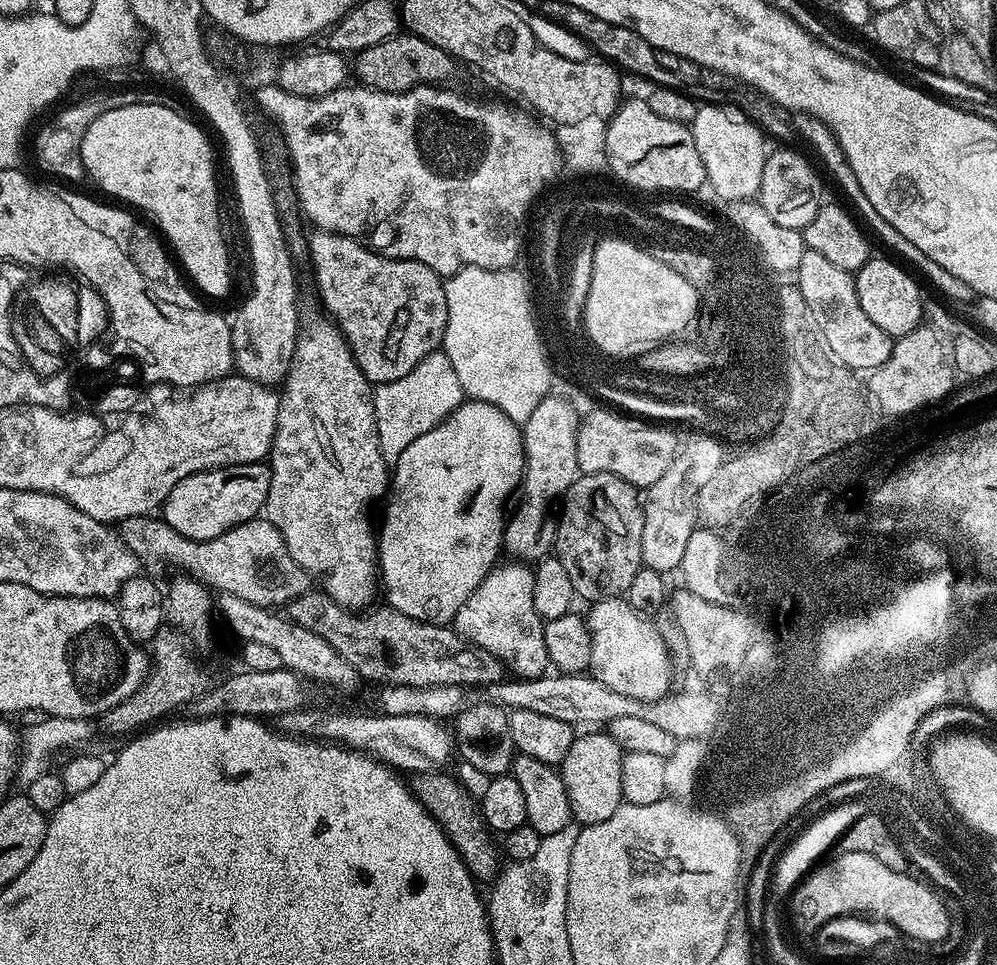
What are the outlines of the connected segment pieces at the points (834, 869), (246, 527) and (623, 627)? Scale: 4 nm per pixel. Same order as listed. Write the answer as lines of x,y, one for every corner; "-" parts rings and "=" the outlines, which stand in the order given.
840,854
837,857
837,860
832,860
829,864
821,863
813,867
803,881
796,885
791,893
790,903
792,902
792,912
798,919
825,922
836,917
867,914
869,917
892,924
901,937
925,940
928,946
934,945
935,936
944,936
944,915
950,911
949,905
945,901
943,904
935,896
936,892
923,879
915,880
916,876
908,872
890,870
890,866
882,866
882,862
878,862
878,858
870,854
=
152,514
125,520
118,531
141,565
176,568
172,570
199,580
209,589
216,588
217,593
234,594
234,598
242,598
254,606
280,610
283,604
284,607
291,605
292,600
298,599
310,588
308,573
298,566
298,562
294,562
290,550
286,550
282,534
278,534
267,518
247,520
226,530
226,534
218,534
218,538
209,540
186,538
164,519
=
612,596
608,600
597,600
586,612
590,630
590,674
602,686
618,690
630,698
642,701
658,700
666,696
673,687
672,660
664,645
664,636
652,625
647,616
635,612
627,599

